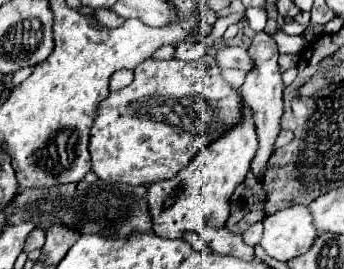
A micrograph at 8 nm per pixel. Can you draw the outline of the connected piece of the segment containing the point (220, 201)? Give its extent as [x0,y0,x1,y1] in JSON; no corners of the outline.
[146,110,256,238]

